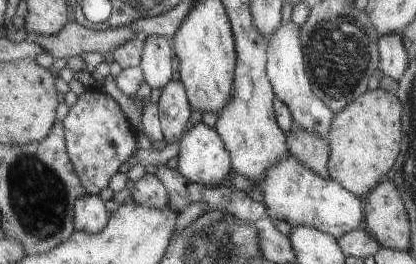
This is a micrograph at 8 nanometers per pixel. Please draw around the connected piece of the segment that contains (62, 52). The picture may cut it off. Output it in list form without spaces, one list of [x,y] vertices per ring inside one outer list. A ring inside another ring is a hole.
[[[77,21],[68,22],[59,33],[55,36],[39,36],[36,34],[28,34],[28,39],[31,42],[41,45],[54,59],[71,58],[75,55],[81,55],[85,52],[96,52],[100,54],[112,54],[112,52],[134,38],[140,37],[131,25],[118,26],[108,29],[95,30],[91,27],[81,26]]]

